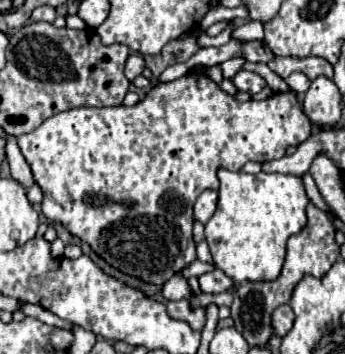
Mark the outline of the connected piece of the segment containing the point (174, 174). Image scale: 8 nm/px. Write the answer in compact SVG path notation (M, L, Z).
M190 71L180 79L154 85L150 89L150 93L146 93L146 97L140 103L136 103L134 107L126 107L126 105L118 105L118 107L78 107L78 109L58 113L58 115L46 119L36 131L20 135L18 137L18 147L20 147L26 163L32 169L34 181L44 191L42 213L50 221L62 223L72 235L76 235L82 241L90 243L90 247L100 257L104 257L108 263L112 263L120 271L124 271L128 275L134 275L134 277L140 277L140 279L144 279L148 283L154 283L154 285L164 285L174 273L178 273L184 265L188 265L190 261L196 259L196 245L192 241L192 223L194 223L192 207L194 207L196 197L204 189L219 189L220 183L218 177L216 177L218 167L228 167L230 171L240 171L242 165L248 163L248 161L264 163L264 161L272 161L272 159L280 159L280 157L286 155L286 149L290 145L298 145L298 143L302 143L304 139L310 137L310 127L312 127L312 123L304 115L300 103L296 101L296 93L292 93L292 91L274 93L266 101L240 103L238 99L234 99L232 95L222 91L218 87L218 83L214 83L208 75L198 73L198 71Z

